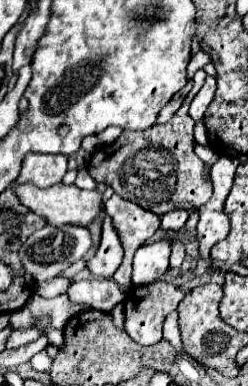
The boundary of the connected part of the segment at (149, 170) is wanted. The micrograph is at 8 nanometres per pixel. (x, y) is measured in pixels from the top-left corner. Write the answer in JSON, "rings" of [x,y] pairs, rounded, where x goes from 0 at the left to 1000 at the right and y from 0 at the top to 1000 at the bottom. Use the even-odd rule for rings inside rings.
{"rings":[[[802,181],[778,202],[778,228],[754,244],[738,275],[657,326],[609,326],[601,337],[504,337],[448,378],[407,378],[351,430],[383,472],[415,472],[456,487],[464,503],[512,513],[577,539],[738,539],[794,544],[851,503],[859,482],[827,466],[827,425],[786,399],[778,326],[786,316],[754,295],[770,259],[827,212],[827,181]]]}

